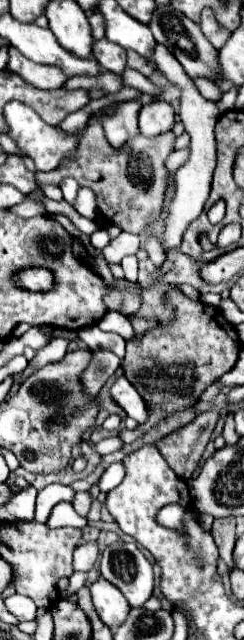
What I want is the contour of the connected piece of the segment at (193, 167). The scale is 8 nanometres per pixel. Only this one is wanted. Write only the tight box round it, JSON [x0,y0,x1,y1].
[149,43,219,253]

